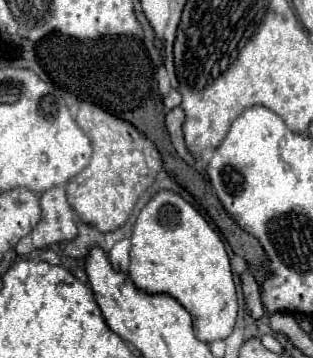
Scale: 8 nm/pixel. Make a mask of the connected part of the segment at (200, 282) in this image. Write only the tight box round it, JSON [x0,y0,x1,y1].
[129,190,238,342]

